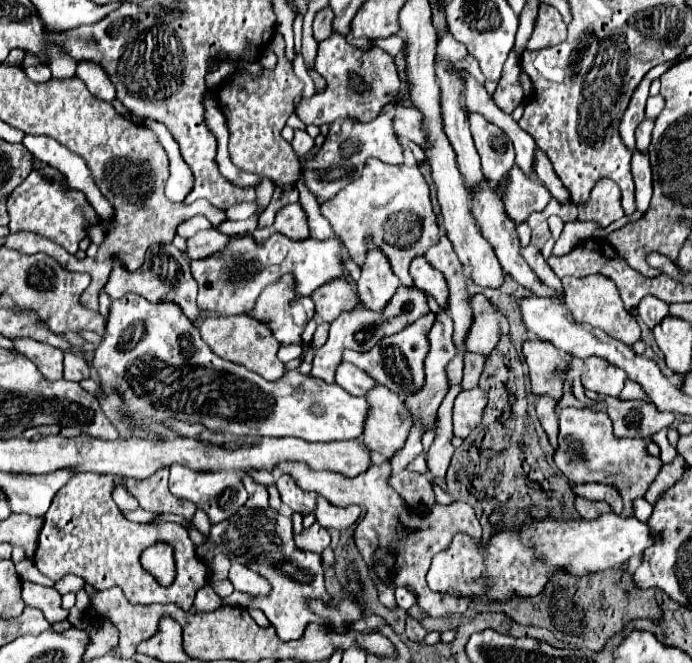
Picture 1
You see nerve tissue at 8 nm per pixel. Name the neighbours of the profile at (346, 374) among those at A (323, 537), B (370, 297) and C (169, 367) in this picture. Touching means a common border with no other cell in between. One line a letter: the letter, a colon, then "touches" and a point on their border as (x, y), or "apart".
A: apart
B: apart
C: touches (347, 390)

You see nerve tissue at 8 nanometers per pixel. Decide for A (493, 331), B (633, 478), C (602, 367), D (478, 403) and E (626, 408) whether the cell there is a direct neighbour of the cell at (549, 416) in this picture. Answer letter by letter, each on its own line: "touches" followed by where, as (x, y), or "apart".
A: apart
B: touches (557, 432)
C: apart
D: apart
E: apart

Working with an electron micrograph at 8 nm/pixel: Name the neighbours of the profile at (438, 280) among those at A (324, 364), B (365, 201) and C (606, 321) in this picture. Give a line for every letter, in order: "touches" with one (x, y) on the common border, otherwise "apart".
A: touches (421, 289)
B: touches (408, 267)
C: apart

